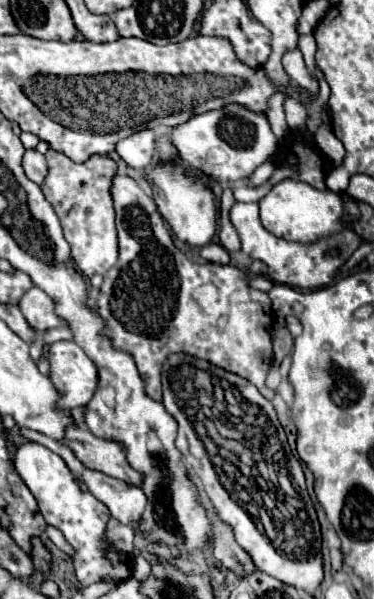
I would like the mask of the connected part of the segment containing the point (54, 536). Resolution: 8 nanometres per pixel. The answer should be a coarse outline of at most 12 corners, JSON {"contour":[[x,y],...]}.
{"contour":[[47,526],[47,538],[67,556],[73,558],[75,550],[67,544],[63,534]]}

